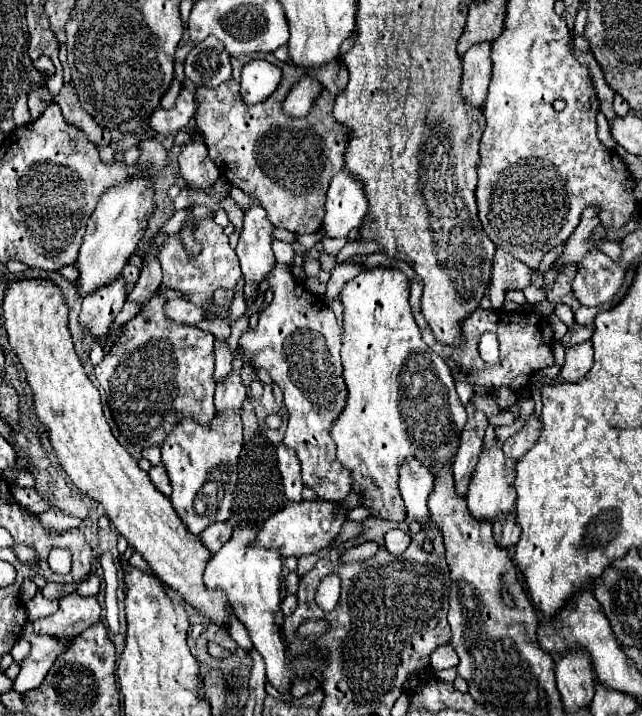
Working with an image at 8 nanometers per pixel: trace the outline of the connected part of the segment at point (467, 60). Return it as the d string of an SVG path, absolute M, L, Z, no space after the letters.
M490 42L476 44L464 54L464 74L462 74L460 94L466 106L482 108L488 94L490 70L492 70Z

